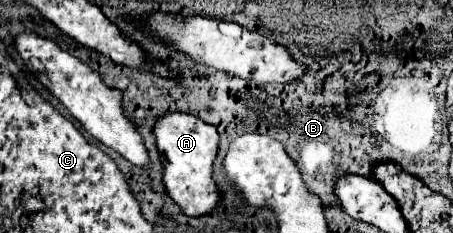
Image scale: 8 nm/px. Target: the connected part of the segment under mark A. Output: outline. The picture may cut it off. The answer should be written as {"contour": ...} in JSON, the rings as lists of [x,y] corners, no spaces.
{"contour":[[[168,113],[164,115],[156,127],[156,145],[164,161],[164,185],[168,195],[180,205],[184,215],[200,217],[210,215],[212,209],[220,203],[222,189],[216,185],[212,175],[212,165],[218,153],[218,131],[210,123],[186,113]]]}

